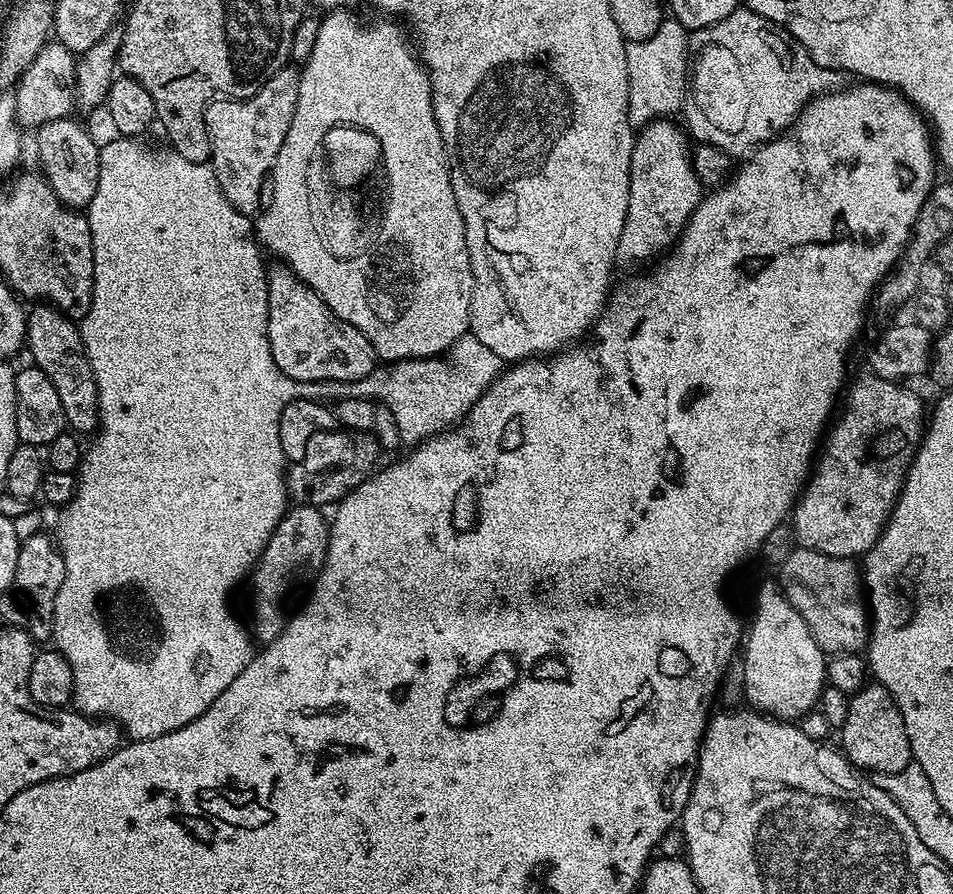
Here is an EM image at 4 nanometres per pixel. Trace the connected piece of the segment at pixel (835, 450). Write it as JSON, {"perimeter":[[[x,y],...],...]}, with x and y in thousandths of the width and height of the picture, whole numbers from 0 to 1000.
{"perimeter":[[[916,418],[902,421],[898,426],[889,431],[888,437],[884,443],[884,455],[876,466],[875,473],[868,480],[867,487],[863,493],[863,500],[858,506],[858,513],[849,531],[846,545],[841,549],[830,574],[829,587],[835,594],[834,607],[842,613],[858,615],[863,620],[872,622],[888,622],[891,624],[906,623],[917,611],[917,606],[922,602],[923,596],[928,594],[929,586],[932,585],[933,577],[936,576],[936,567],[940,565],[940,558],[944,551],[944,545],[949,541],[949,531],[953,528],[953,521],[961,509],[961,500],[970,489],[972,482],[972,452],[965,449],[965,443],[961,438],[956,438],[948,428],[938,425],[927,425]]]}

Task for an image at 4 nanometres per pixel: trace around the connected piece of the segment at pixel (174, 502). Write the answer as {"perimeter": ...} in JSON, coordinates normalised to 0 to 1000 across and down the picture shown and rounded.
{"perimeter":[[[121,154],[112,162],[111,160],[105,168],[105,189],[103,190],[103,213],[99,213],[99,221],[93,226],[90,234],[90,254],[97,263],[97,274],[99,275],[99,324],[97,326],[97,337],[94,347],[88,352],[88,357],[83,359],[82,366],[84,377],[90,391],[90,400],[99,414],[99,427],[103,432],[103,450],[105,451],[105,472],[103,482],[100,484],[97,498],[91,498],[87,507],[80,532],[80,551],[72,564],[66,565],[63,583],[59,586],[58,603],[63,611],[63,622],[67,625],[67,645],[65,655],[61,655],[61,664],[57,669],[57,682],[55,683],[55,711],[59,720],[58,728],[64,729],[73,740],[76,753],[78,754],[78,772],[76,781],[78,792],[81,796],[87,796],[93,803],[112,803],[126,811],[132,820],[135,829],[156,828],[166,826],[170,821],[178,821],[195,808],[204,808],[216,793],[254,754],[256,746],[267,733],[265,717],[262,715],[262,707],[259,701],[252,699],[250,690],[243,686],[243,680],[239,677],[239,666],[248,658],[248,652],[252,648],[259,645],[264,636],[269,634],[269,629],[277,617],[281,604],[285,600],[285,594],[292,588],[292,584],[298,578],[300,569],[304,564],[302,544],[300,540],[300,516],[296,508],[296,494],[292,490],[292,472],[298,457],[300,449],[310,434],[313,434],[312,426],[304,424],[288,405],[288,396],[283,396],[283,378],[281,377],[281,300],[277,291],[273,287],[275,283],[274,274],[269,267],[267,251],[261,243],[255,242],[241,226],[237,226],[237,217],[233,217],[233,208],[229,208],[229,199],[225,195],[221,182],[209,183],[208,181],[195,181],[191,172],[182,170],[179,164],[172,166],[146,166],[144,158],[139,154]]]}

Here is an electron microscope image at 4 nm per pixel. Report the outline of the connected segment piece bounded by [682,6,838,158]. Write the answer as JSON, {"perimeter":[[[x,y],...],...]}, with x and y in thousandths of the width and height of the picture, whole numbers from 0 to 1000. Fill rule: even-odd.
{"perimeter":[[[780,7],[771,9],[754,27],[754,36],[756,46],[739,54],[739,85],[725,86],[724,114],[719,115],[716,122],[716,130],[722,133],[721,147],[727,158],[747,161],[769,177],[784,176],[790,168],[826,148],[835,138],[835,131],[848,113],[878,97],[878,82],[858,74],[858,69],[854,69],[851,60],[832,40],[800,20],[800,16]]]}

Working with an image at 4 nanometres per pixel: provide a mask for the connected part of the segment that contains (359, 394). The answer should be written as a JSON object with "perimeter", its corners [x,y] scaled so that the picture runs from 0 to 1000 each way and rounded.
{"perimeter":[[[490,371],[473,386],[468,400],[418,403],[396,408],[384,423],[370,426],[363,438],[369,445],[389,446],[405,453],[417,473],[421,496],[435,499],[486,470],[528,413],[529,405],[523,396]]]}

